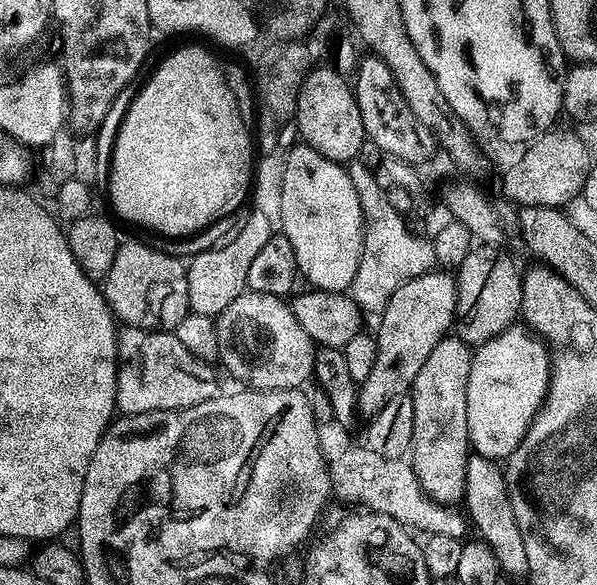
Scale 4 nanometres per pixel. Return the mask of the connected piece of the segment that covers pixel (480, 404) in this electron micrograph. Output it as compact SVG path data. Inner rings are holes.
M528 327L508 328L486 344L476 345L470 362L466 396L472 451L498 462L508 458L521 444L521 439L541 411L549 395L550 381L550 349L546 341L534 335Z

